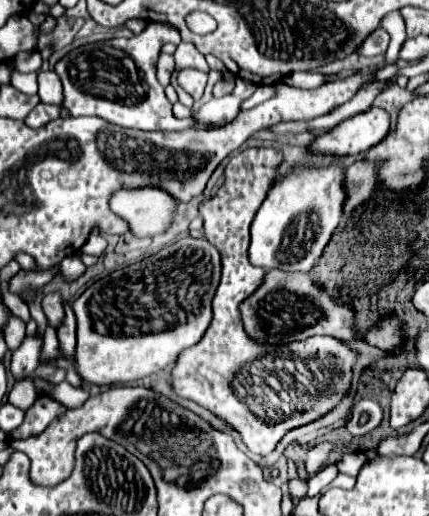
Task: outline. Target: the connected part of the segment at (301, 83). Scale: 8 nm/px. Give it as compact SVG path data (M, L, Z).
M292 73L284 79L290 87L300 87L300 89L316 89L320 83L324 83L324 75L320 73Z

